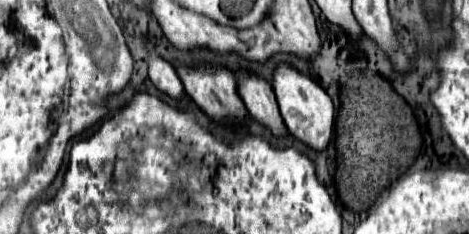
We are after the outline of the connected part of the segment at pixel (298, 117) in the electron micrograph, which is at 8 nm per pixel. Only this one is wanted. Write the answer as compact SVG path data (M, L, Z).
M279 63L273 71L273 91L277 95L277 103L281 109L281 117L287 125L287 129L309 147L323 151L333 135L333 121L335 121L335 109L331 97L325 93L323 87L319 87L313 79L309 79L305 73L301 73L297 67L289 63Z

